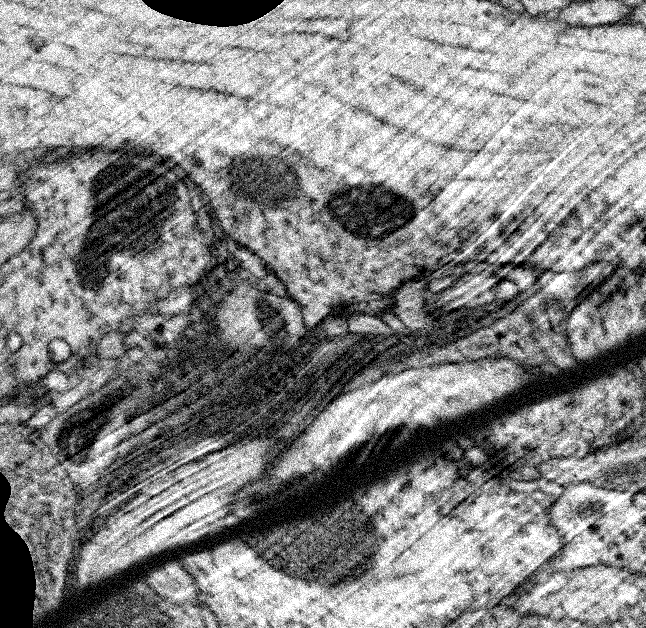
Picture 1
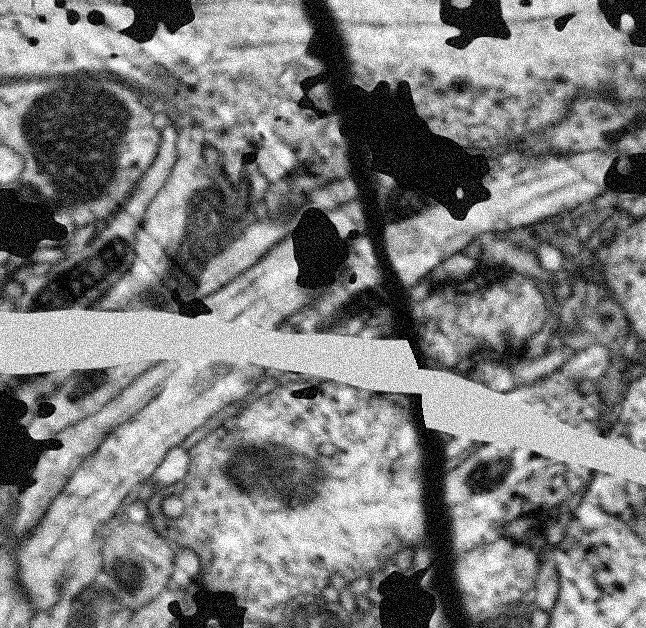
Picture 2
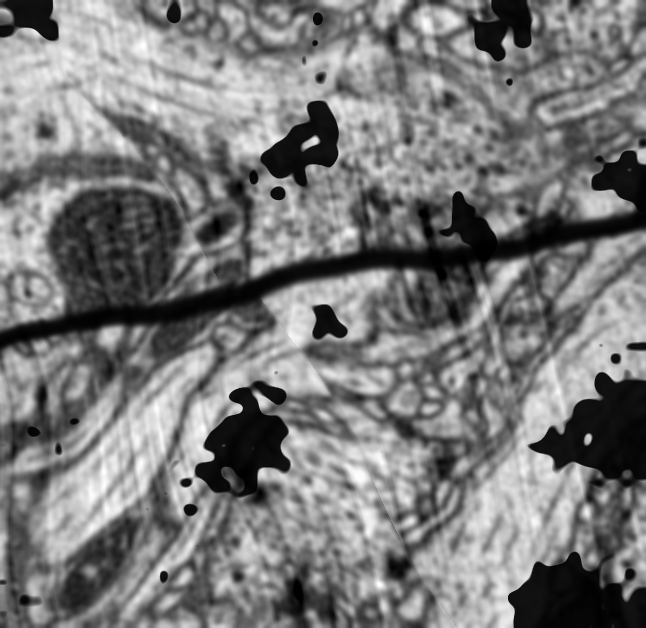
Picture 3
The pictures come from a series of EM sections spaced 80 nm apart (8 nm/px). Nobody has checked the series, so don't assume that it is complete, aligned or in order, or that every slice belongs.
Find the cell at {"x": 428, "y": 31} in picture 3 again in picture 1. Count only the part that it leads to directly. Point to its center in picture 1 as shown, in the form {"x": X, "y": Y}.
{"x": 602, "y": 11}

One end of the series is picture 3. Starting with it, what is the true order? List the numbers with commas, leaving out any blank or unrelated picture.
3, 2, 1

